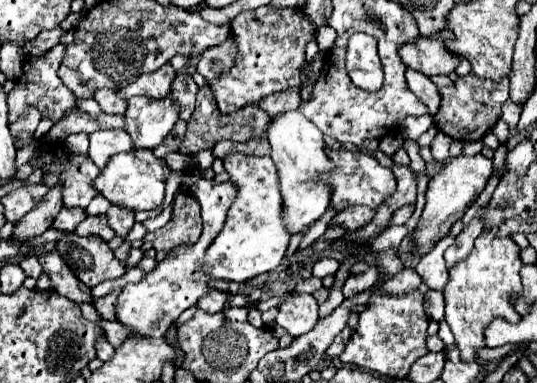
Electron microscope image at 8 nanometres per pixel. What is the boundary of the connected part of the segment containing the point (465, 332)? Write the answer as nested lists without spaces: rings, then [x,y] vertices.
[[[494,228],[484,230],[476,242],[468,258],[454,264],[450,272],[450,280],[444,286],[446,298],[446,322],[454,334],[456,346],[460,348],[460,356],[464,360],[476,360],[476,348],[484,348],[484,326],[492,322],[492,318],[520,320],[516,310],[512,310],[510,294],[520,290],[520,248],[510,236],[500,236]]]

